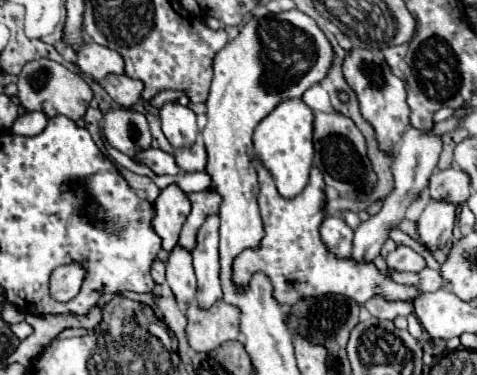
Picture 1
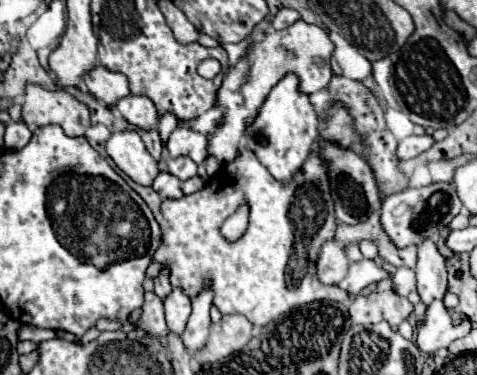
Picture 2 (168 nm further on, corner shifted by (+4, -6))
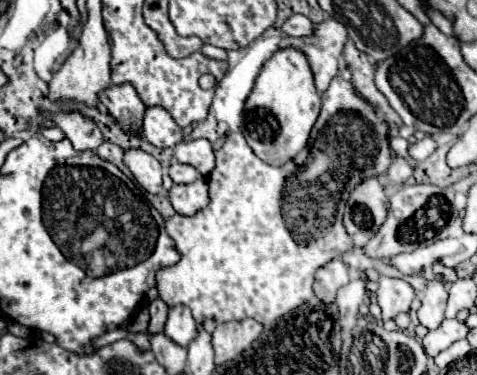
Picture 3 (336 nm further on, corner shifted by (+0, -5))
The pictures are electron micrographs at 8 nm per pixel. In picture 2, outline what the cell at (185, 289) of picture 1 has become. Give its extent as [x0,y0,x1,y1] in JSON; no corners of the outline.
[164,288,190,334]

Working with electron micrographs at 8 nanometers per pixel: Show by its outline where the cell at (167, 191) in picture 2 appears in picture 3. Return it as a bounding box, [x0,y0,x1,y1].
[168,177,208,215]

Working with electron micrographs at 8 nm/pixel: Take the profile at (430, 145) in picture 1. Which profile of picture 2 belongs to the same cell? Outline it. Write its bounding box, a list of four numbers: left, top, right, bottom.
[338,260,390,300]

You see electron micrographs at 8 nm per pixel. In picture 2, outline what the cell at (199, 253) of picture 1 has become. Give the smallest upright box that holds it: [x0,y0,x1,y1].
[180,288,212,354]

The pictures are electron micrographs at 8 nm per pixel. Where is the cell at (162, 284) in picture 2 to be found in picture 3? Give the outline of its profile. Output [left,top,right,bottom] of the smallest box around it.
[150,297,168,333]

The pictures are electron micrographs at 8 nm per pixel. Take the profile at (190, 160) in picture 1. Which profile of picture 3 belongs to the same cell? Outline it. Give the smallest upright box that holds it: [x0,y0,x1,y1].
[170,163,198,183]

